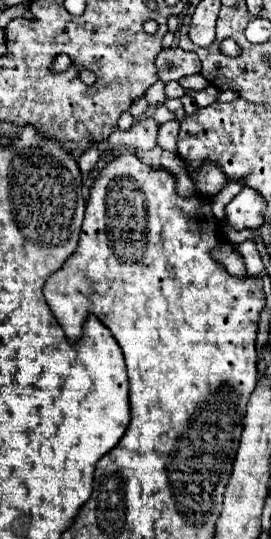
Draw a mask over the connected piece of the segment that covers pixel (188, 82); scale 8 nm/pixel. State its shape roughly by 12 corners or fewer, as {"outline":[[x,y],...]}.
{"outline":[[202,74],[178,80],[184,90],[204,90],[208,82]]}

